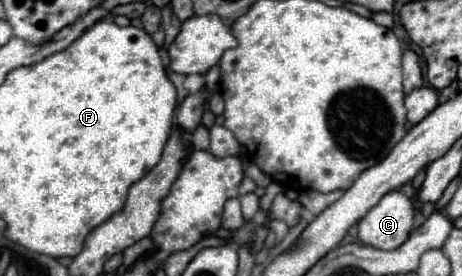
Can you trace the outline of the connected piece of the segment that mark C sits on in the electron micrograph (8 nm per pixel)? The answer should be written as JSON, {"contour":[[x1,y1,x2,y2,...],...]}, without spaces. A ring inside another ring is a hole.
{"contour":[[401,191,387,193,361,221,359,239,377,249,397,249,413,227,413,203]]}

